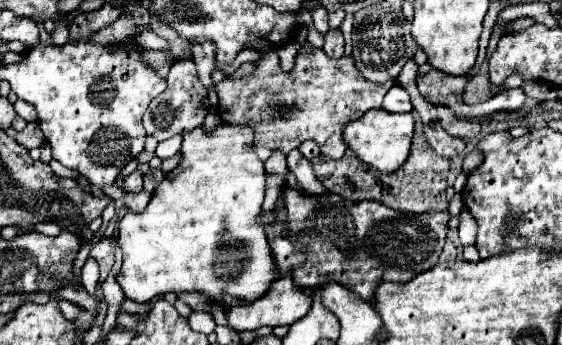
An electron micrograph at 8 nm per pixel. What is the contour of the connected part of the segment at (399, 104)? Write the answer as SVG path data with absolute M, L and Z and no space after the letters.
M394 84L394 86L386 92L382 108L388 110L388 112L410 112L410 110L412 110L410 94L408 94L400 84Z

